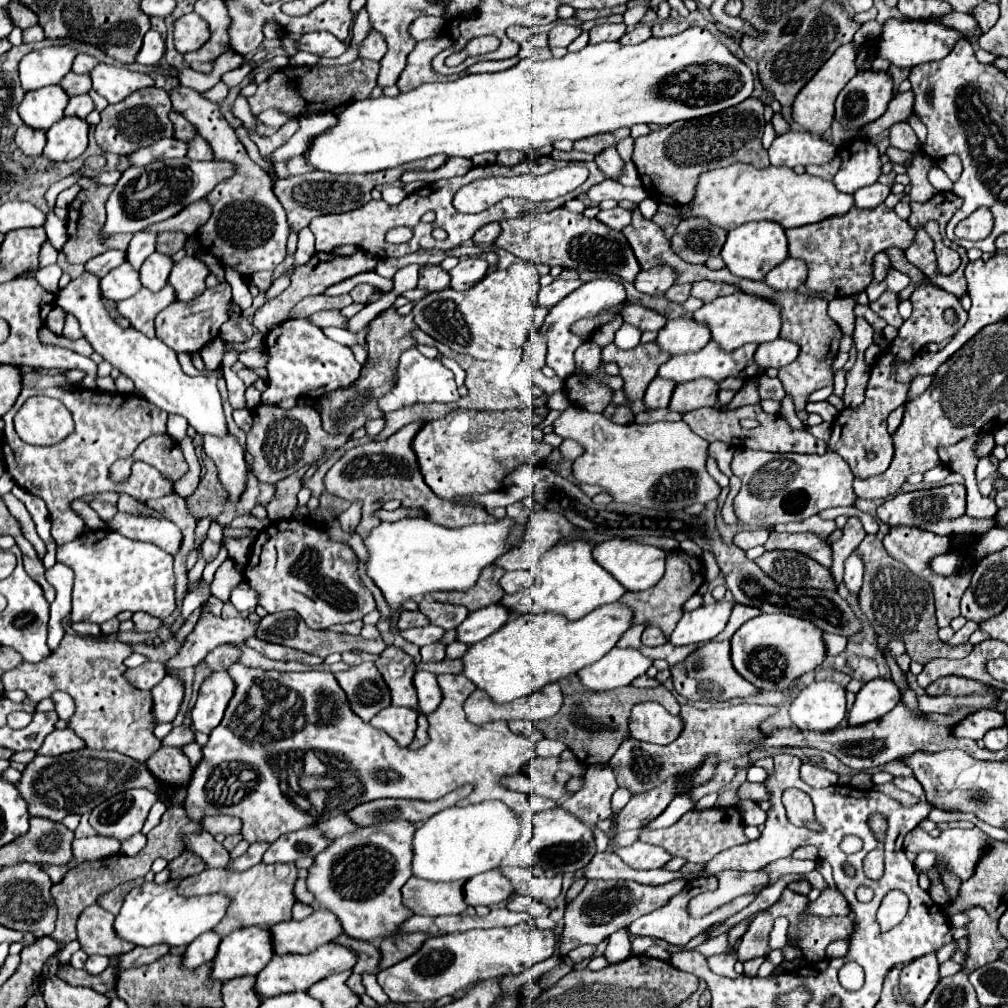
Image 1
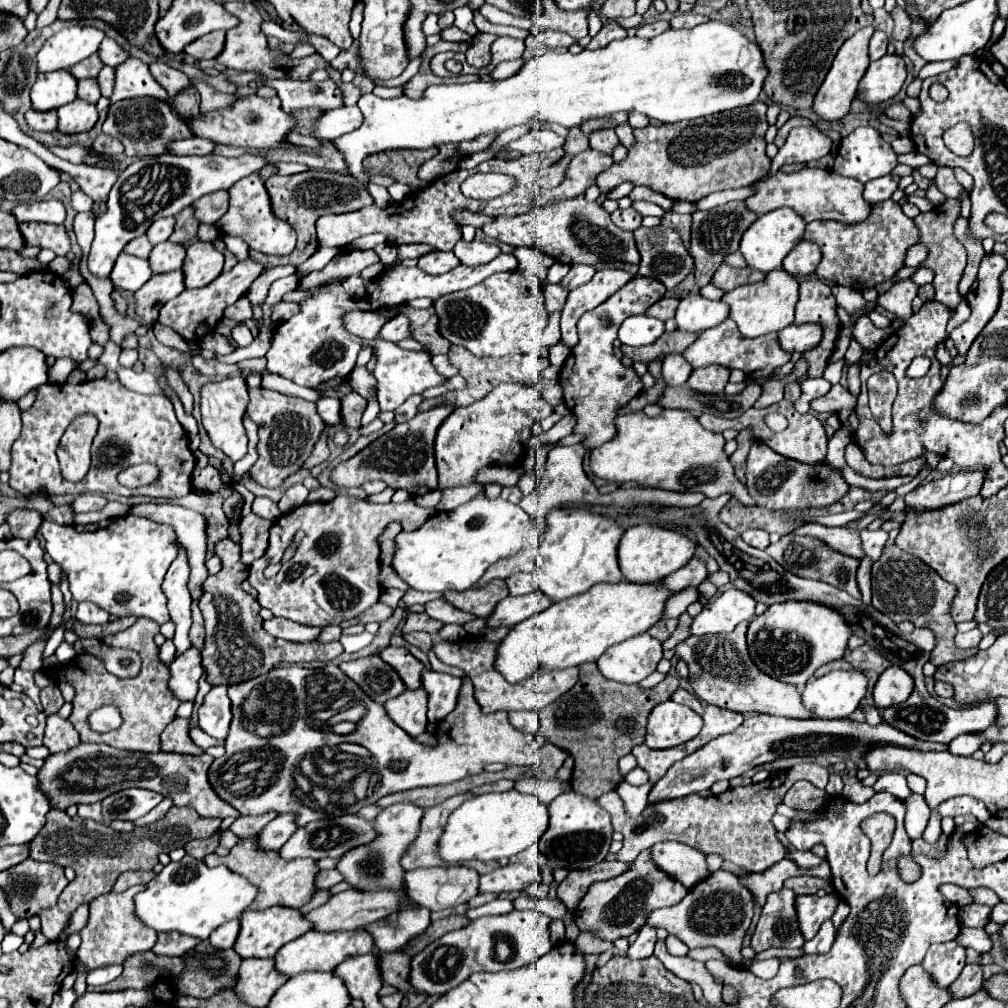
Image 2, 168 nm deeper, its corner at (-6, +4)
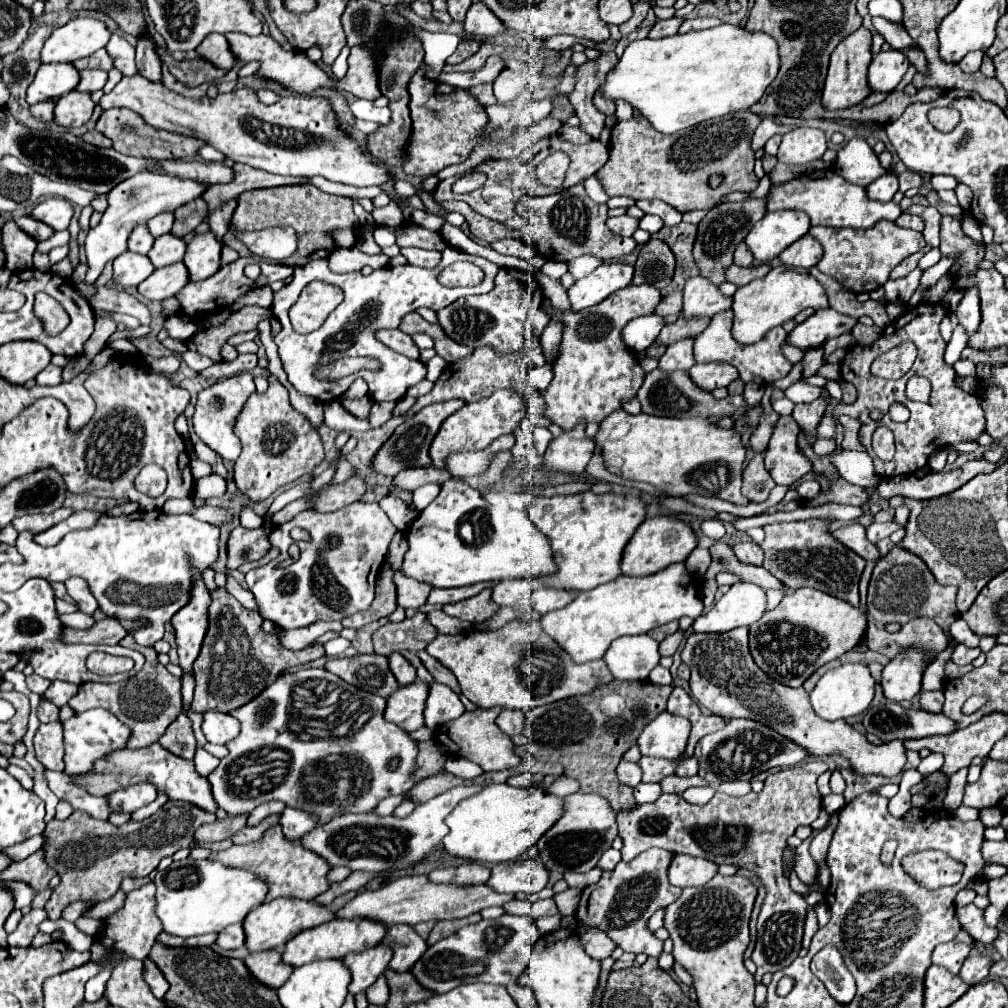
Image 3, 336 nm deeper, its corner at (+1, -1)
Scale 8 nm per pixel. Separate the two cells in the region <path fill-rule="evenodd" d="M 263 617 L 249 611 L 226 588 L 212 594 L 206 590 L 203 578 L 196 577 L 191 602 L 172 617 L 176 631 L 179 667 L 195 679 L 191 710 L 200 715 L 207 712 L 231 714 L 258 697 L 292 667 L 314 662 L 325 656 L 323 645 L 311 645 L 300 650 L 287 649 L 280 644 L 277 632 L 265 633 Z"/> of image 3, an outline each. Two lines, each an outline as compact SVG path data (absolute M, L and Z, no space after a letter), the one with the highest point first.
M198 576L192 587L191 602L178 610L171 620L172 627L176 631L179 667L184 674L193 674L192 664L198 658L209 626L210 605L211 594L206 590L203 578Z
M217 588L211 594L208 619L209 626L201 651L192 664L195 689L191 710L200 715L207 712L231 714L262 694L264 689L275 683L287 669L314 662L325 656L323 645L320 644L300 650L283 647L277 632L263 631L263 617L259 612L243 607L226 588Z

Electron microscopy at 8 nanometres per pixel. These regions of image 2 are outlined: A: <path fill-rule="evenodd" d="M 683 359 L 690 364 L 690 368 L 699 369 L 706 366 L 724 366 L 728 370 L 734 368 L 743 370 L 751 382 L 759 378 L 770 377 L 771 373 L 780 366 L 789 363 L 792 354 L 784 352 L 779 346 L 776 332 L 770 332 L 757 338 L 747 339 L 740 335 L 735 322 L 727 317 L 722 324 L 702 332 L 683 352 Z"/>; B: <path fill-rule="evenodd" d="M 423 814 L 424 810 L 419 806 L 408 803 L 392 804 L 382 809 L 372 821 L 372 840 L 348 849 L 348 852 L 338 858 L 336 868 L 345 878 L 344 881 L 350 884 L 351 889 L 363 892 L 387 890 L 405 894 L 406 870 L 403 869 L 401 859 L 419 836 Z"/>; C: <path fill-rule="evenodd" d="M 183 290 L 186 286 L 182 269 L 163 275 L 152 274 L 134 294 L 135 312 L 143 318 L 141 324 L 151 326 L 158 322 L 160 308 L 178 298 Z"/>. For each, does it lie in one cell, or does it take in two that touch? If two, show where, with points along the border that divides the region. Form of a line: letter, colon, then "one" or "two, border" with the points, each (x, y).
A: one
B: one
C: one

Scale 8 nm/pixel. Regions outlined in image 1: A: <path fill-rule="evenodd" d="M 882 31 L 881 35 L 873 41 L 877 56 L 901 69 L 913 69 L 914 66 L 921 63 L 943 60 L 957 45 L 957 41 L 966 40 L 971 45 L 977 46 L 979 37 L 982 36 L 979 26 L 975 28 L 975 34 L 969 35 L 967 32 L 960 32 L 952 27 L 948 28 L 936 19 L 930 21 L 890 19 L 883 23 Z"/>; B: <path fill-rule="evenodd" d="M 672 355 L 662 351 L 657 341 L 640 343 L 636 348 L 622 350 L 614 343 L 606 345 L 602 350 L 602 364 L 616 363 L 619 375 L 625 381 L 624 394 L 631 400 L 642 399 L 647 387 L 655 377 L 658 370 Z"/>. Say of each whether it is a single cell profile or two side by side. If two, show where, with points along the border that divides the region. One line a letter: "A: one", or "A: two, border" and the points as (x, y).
A: one
B: one

